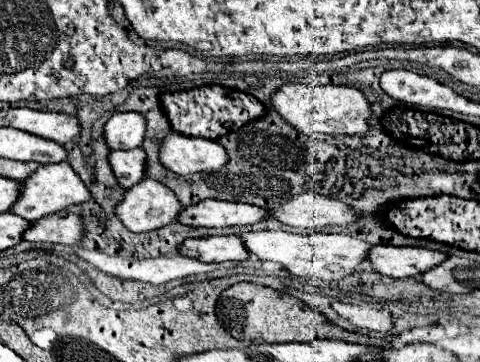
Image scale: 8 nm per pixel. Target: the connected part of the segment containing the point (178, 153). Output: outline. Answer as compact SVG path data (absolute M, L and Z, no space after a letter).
M170 134L160 146L160 162L180 174L192 176L198 172L218 172L228 162L228 152L216 140Z

